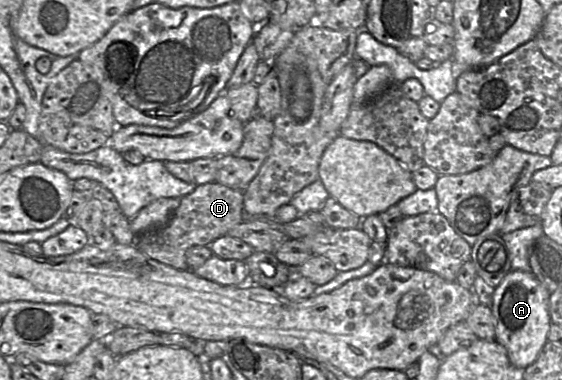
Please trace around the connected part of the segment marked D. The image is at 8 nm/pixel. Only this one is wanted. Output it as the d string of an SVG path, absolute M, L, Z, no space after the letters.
M215 181L197 185L191 193L180 198L179 206L165 225L138 235L134 245L156 261L176 269L187 270L190 268L185 257L186 251L196 245L209 246L215 239L226 235L231 228L244 222L244 212L243 190L232 189Z

